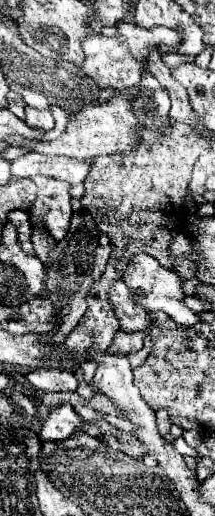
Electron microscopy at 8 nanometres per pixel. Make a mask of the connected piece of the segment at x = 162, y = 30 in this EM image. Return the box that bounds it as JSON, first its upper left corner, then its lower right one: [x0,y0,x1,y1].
[79,23,181,91]

